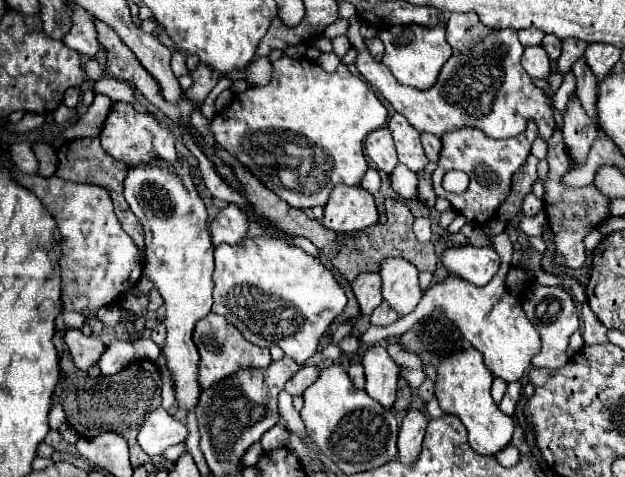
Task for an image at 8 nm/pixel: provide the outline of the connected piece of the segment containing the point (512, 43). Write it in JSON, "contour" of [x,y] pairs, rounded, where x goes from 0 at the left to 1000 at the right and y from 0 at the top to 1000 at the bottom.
{"contour":[[[563,34],[557,42],[554,80],[560,96],[570,105],[570,143],[621,214],[624,222],[650,243],[650,252],[669,277],[688,277],[707,285],[714,277],[733,273],[739,264],[762,264],[784,289],[819,289],[829,285],[845,247],[858,252],[861,277],[867,294],[877,294],[886,277],[886,243],[880,231],[880,205],[848,172],[848,159],[832,138],[835,92],[829,88],[829,71],[819,59],[790,63],[778,80],[768,84],[755,105],[726,113],[710,138],[698,168],[698,176],[685,189],[666,189],[640,176],[627,151],[602,130],[576,75],[576,38]]]}

